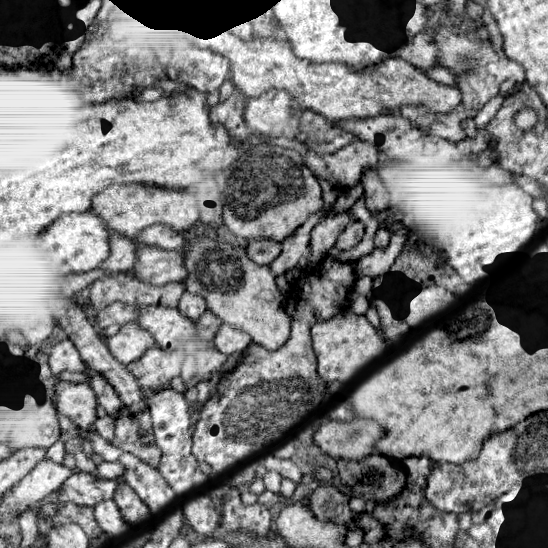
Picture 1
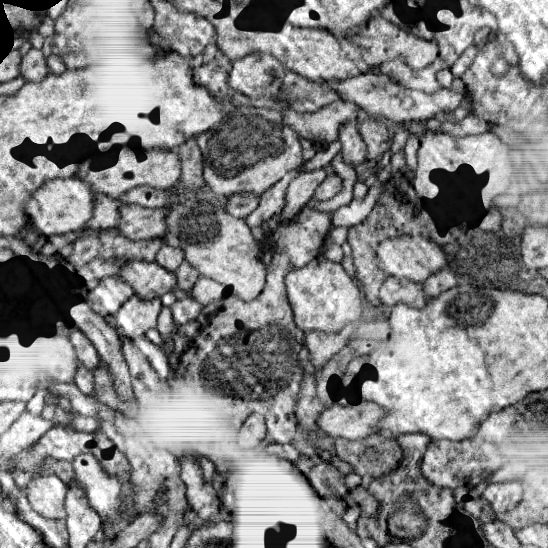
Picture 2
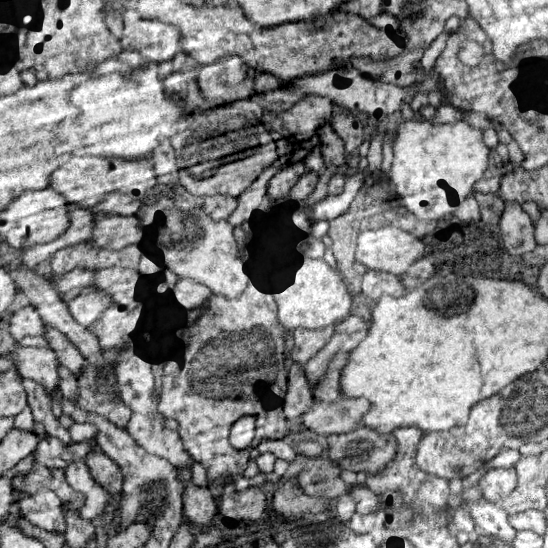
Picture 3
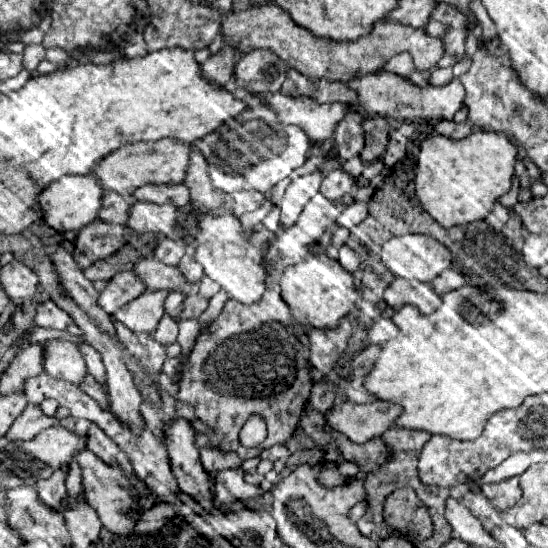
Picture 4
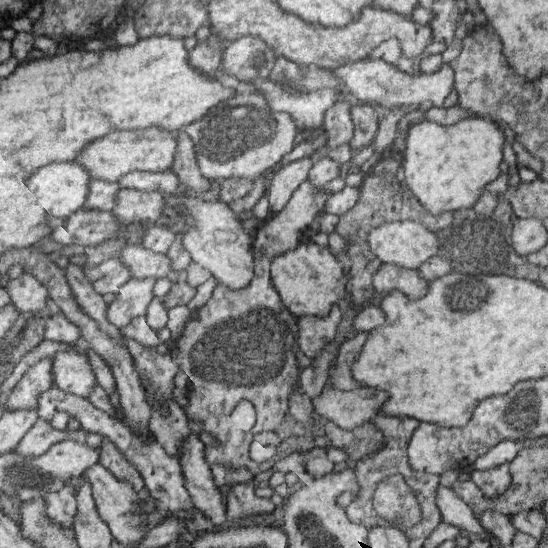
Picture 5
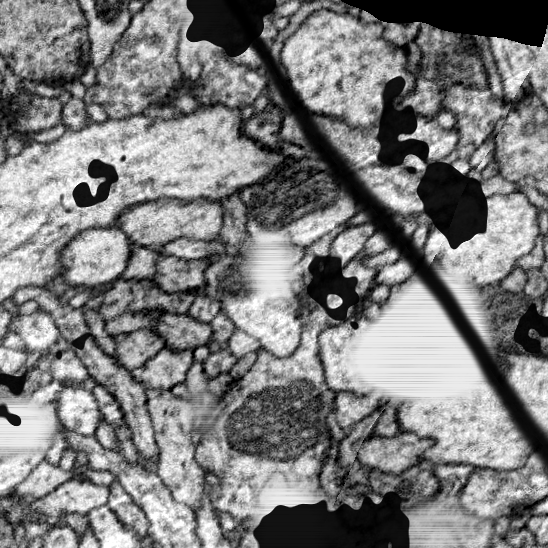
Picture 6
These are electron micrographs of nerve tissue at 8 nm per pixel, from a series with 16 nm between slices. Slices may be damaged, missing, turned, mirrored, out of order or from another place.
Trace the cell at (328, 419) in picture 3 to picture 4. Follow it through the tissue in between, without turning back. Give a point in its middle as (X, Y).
(359, 423)

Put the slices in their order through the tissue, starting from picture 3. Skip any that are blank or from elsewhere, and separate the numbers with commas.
3, 1, 2, 6, 5, 4

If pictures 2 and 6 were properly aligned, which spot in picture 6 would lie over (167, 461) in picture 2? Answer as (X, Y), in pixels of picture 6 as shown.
(186, 517)

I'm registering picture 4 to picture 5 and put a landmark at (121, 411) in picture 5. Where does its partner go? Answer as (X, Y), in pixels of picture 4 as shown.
(110, 398)

